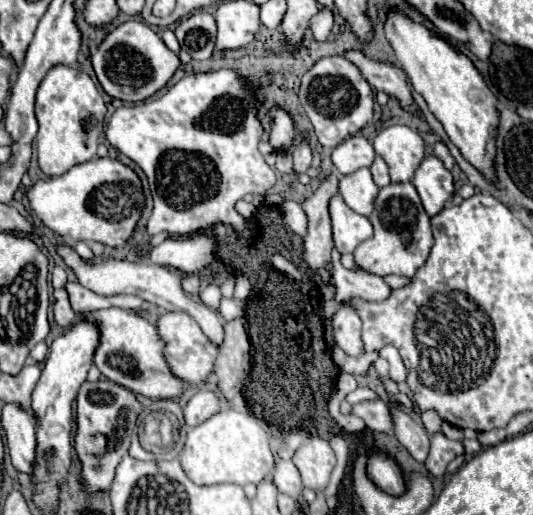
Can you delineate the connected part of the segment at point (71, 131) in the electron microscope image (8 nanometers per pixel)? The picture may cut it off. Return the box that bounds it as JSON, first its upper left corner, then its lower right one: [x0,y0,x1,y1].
[36,66,106,176]

